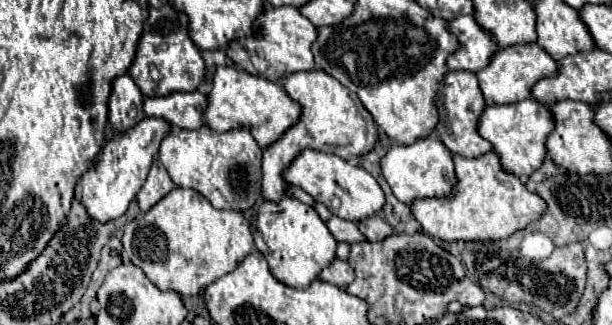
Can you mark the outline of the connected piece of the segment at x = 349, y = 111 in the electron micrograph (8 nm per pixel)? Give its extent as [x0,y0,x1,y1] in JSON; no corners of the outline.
[262,71,380,203]

